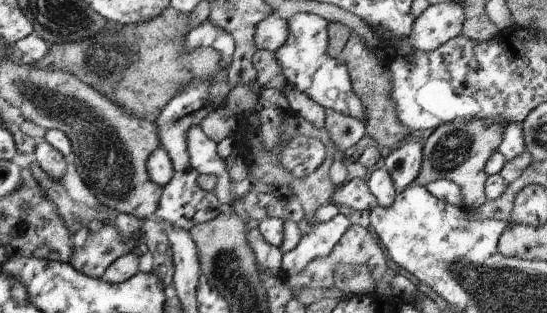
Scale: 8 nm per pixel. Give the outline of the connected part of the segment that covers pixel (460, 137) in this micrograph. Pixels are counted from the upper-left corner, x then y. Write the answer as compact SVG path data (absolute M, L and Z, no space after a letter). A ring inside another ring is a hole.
M473 119L470 121L455 120L447 125L440 125L429 136L423 147L423 168L413 182L426 186L437 179L449 179L459 185L462 202L470 210L475 210L487 199L484 186L487 184L487 162L493 153L499 150L504 140L504 128L499 121Z

